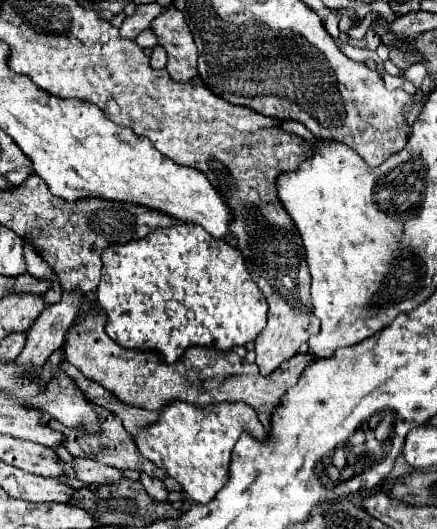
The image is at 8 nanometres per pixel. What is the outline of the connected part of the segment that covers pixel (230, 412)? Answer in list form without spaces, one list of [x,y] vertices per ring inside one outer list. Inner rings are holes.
[[[177,400],[161,410],[161,416],[153,426],[135,436],[135,444],[147,460],[173,476],[189,498],[205,504],[211,502],[227,482],[231,452],[243,432],[253,436],[253,440],[267,440],[265,428],[255,410],[243,402],[221,402],[199,410],[197,406]]]

